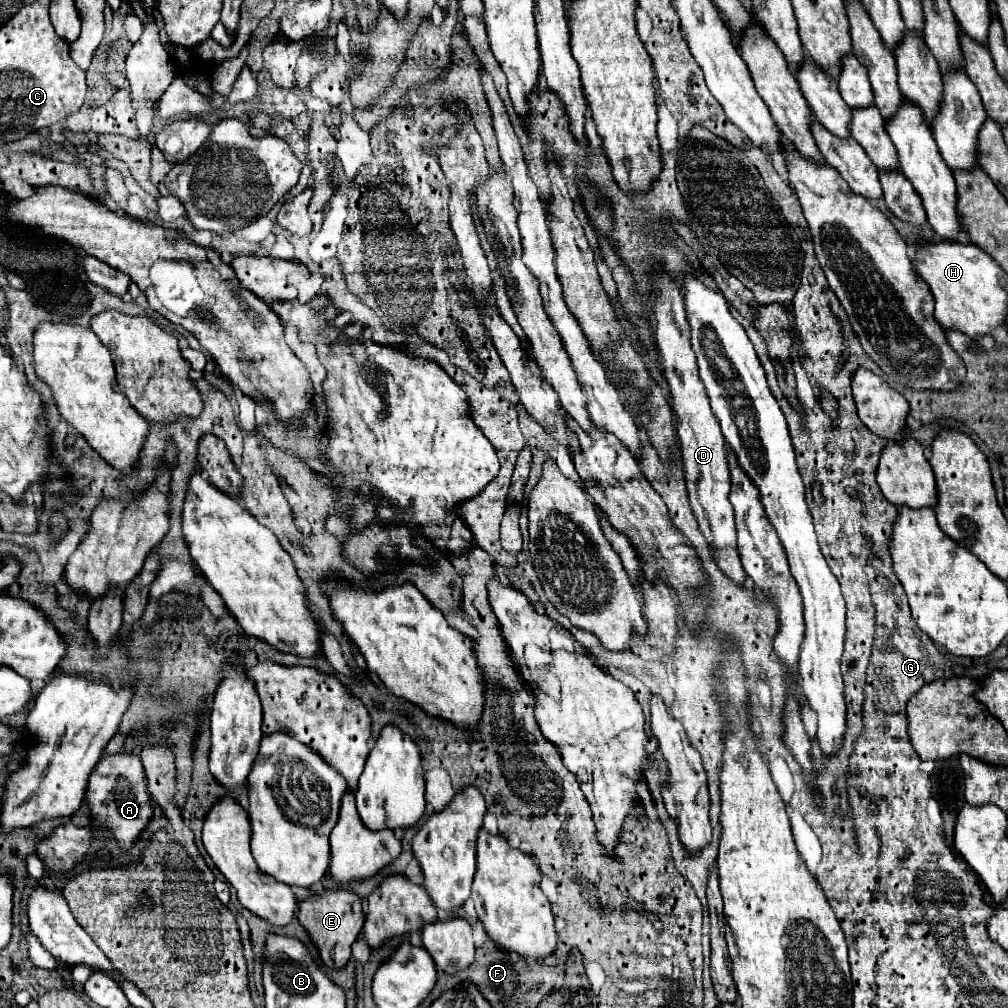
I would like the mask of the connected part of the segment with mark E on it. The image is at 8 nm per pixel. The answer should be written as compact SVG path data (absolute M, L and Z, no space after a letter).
M325 889L321 895L311 895L299 901L299 923L309 931L311 939L319 947L319 955L327 967L339 969L351 957L351 945L363 929L363 907L359 895L345 889Z

